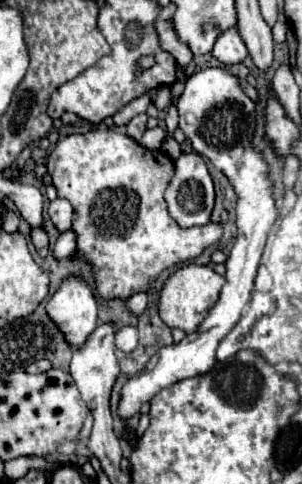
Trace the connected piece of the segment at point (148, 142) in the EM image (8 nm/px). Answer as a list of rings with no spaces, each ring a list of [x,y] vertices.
[[[154,127],[144,133],[144,137],[140,139],[140,145],[150,151],[158,151],[162,147],[162,141],[164,141],[164,131],[160,127]]]

